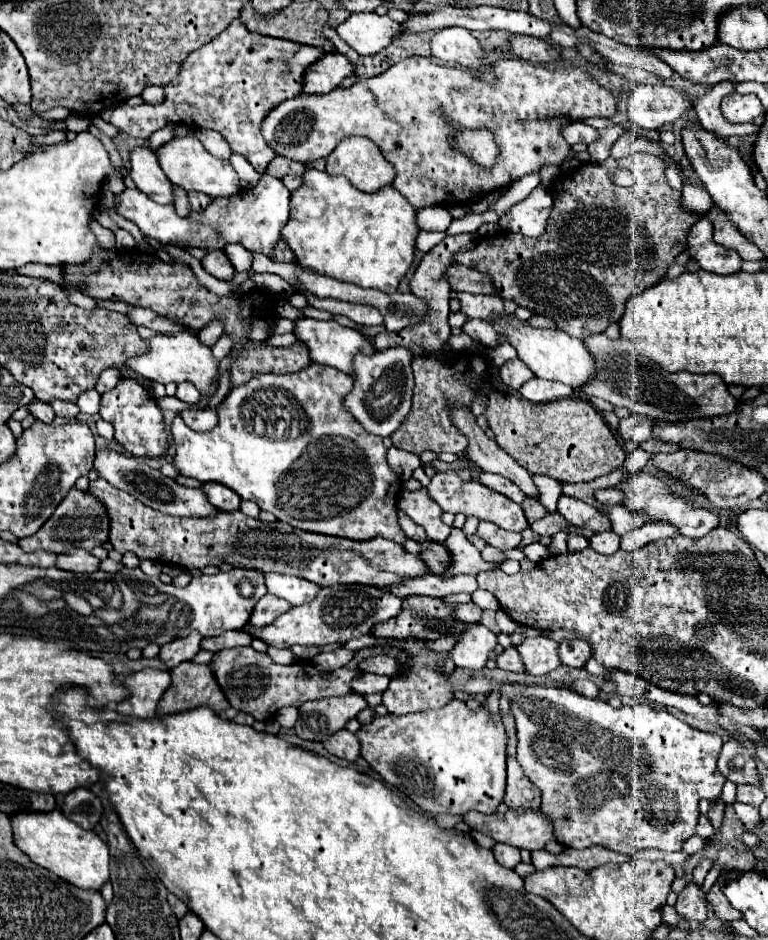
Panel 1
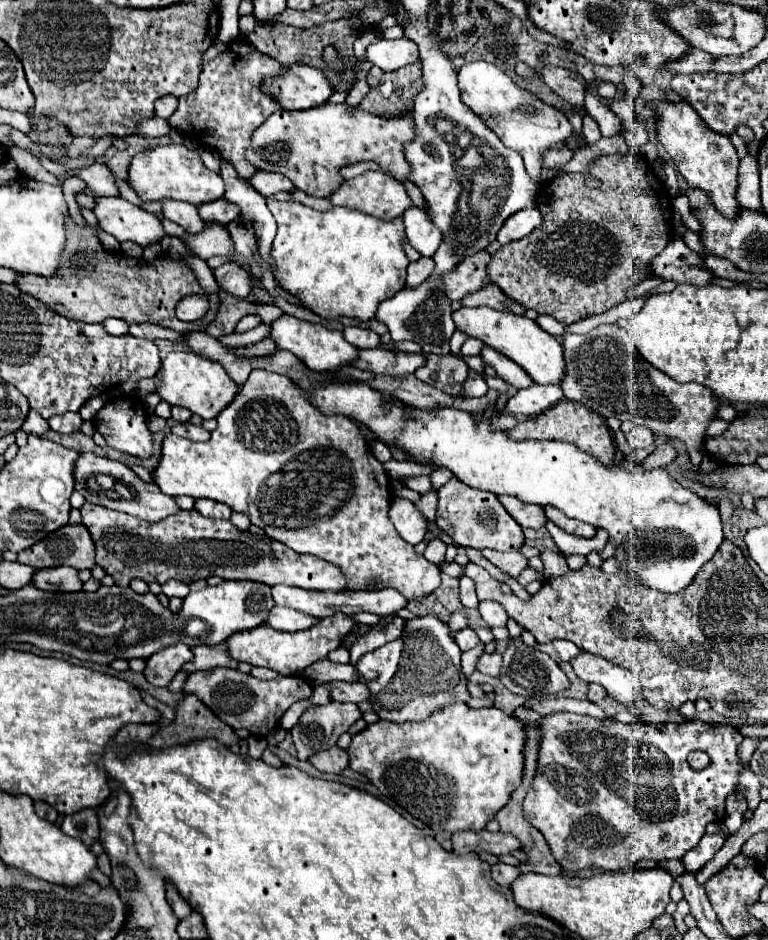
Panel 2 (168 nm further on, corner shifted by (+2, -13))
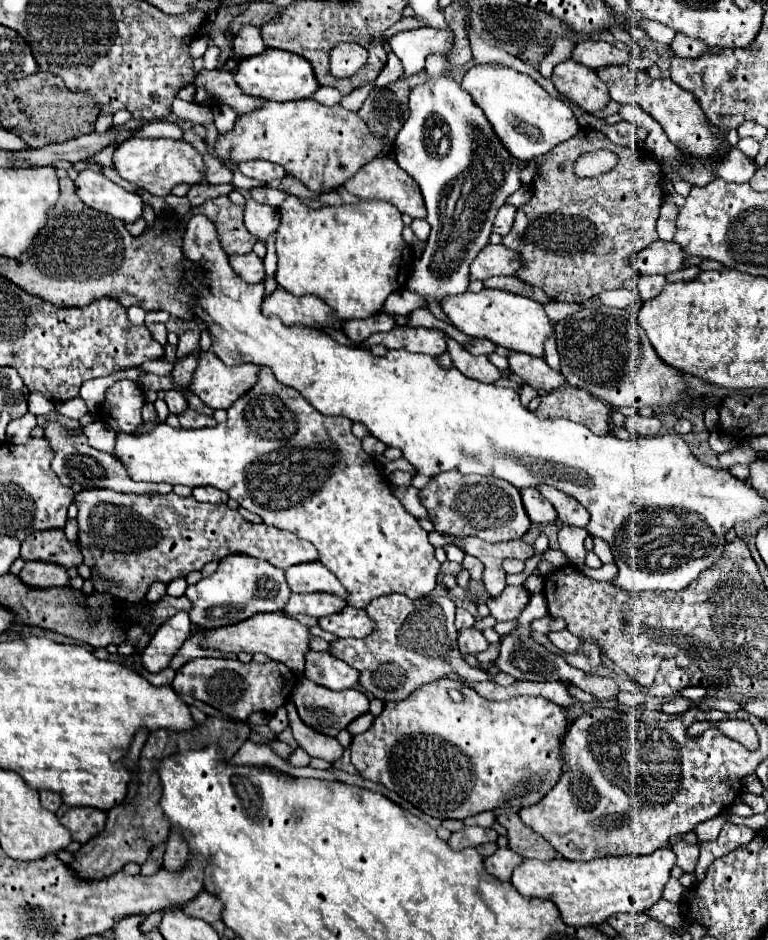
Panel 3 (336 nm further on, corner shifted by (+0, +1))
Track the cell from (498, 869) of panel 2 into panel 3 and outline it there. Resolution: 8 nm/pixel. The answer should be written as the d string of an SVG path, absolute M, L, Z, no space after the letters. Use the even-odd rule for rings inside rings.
M499 848L493 856L485 858L485 868L499 880L511 880L511 872L515 866L519 866L523 858L515 854L511 848Z

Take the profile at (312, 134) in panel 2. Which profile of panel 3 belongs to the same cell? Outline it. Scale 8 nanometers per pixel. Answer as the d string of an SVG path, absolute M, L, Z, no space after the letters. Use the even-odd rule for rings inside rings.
M313 98L293 100L293 102L267 102L263 108L253 112L251 116L237 118L231 132L217 138L217 154L231 162L243 162L243 160L267 160L281 164L287 174L295 176L299 182L303 182L313 192L329 192L339 186L343 186L361 166L371 162L385 146L385 140L375 136L367 124L359 118L357 112L345 110L341 104L335 106L323 106Z

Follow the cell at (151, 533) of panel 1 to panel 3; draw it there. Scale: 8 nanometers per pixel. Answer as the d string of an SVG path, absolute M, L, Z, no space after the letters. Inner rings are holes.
M81 490L75 496L79 506L79 542L83 548L89 548L95 558L95 572L101 578L111 580L107 584L109 592L115 592L121 600L141 602L147 594L149 584L153 582L171 582L175 578L187 576L193 570L201 570L211 560L223 560L231 554L245 554L259 560L267 560L275 568L289 568L293 564L315 562L319 560L319 552L307 540L291 534L289 530L281 530L267 524L251 524L237 510L231 510L227 504L201 504L193 496L177 496L169 492L167 496L135 496L135 494L119 494L113 490Z

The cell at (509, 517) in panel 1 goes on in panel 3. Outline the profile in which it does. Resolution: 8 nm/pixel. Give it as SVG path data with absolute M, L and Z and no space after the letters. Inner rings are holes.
M457 470L441 472L421 490L421 502L429 510L429 520L437 532L451 536L477 536L485 542L507 542L521 538L531 520L521 504L519 490L499 478L491 476L465 476Z

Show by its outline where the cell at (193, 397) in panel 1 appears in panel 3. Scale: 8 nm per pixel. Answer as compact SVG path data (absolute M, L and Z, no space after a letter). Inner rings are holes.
M169 390L169 392L165 394L165 402L167 402L167 406L169 406L169 410L171 410L173 414L179 414L179 412L183 412L183 410L187 408L187 400L185 400L183 394L177 392L177 390Z

